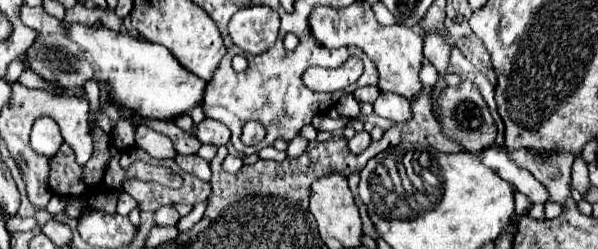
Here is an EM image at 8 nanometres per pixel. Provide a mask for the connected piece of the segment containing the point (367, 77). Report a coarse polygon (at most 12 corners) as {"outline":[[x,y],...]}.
{"outline":[[361,58],[365,70],[361,78],[347,88],[353,92],[353,88],[377,84],[377,68],[369,58]]}

